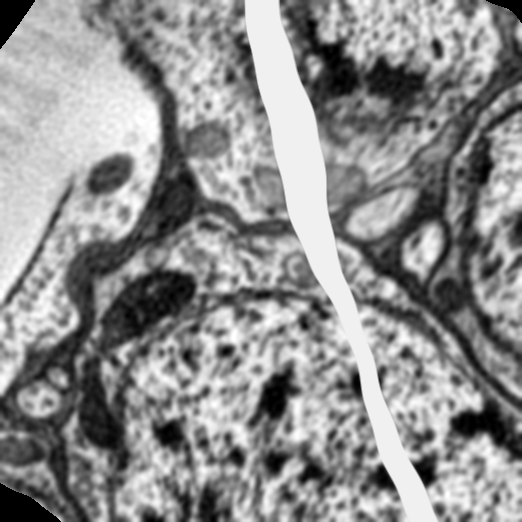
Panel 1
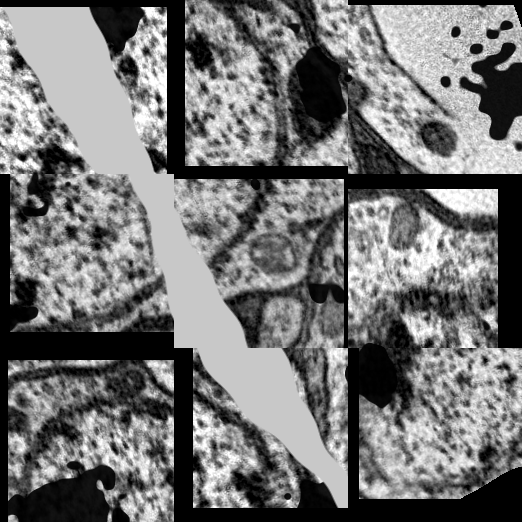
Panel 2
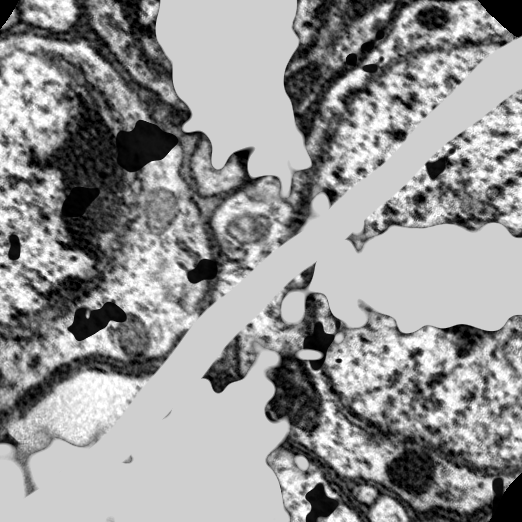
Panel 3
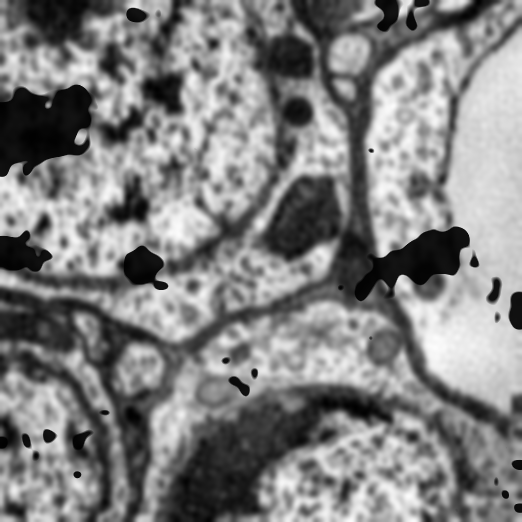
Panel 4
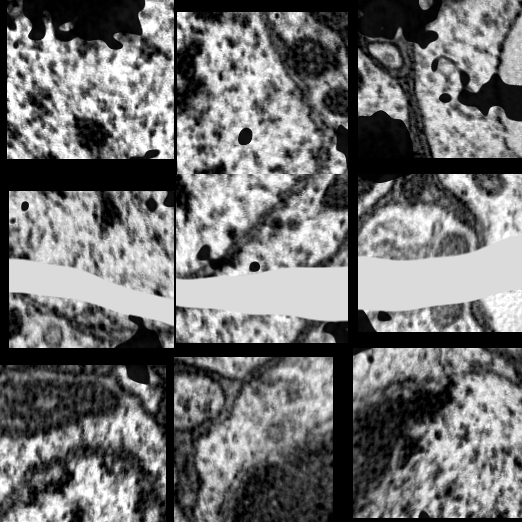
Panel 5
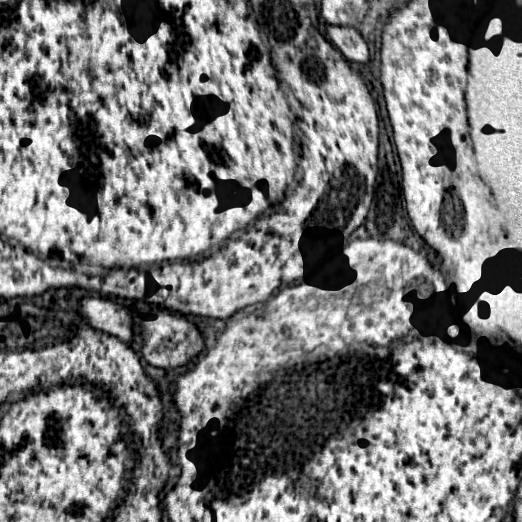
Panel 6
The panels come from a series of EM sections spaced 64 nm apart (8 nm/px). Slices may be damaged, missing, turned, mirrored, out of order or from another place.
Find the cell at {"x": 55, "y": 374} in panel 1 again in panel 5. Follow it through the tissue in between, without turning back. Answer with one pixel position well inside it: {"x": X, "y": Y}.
{"x": 388, "y": 55}

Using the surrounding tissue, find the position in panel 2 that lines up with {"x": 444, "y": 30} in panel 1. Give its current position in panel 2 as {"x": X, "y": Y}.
{"x": 410, "y": 439}

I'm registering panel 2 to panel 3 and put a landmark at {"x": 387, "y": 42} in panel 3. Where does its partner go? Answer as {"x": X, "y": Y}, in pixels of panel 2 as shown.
{"x": 20, "y": 372}

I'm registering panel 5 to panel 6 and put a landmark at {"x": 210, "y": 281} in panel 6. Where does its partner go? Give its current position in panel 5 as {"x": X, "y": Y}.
{"x": 233, "y": 320}

